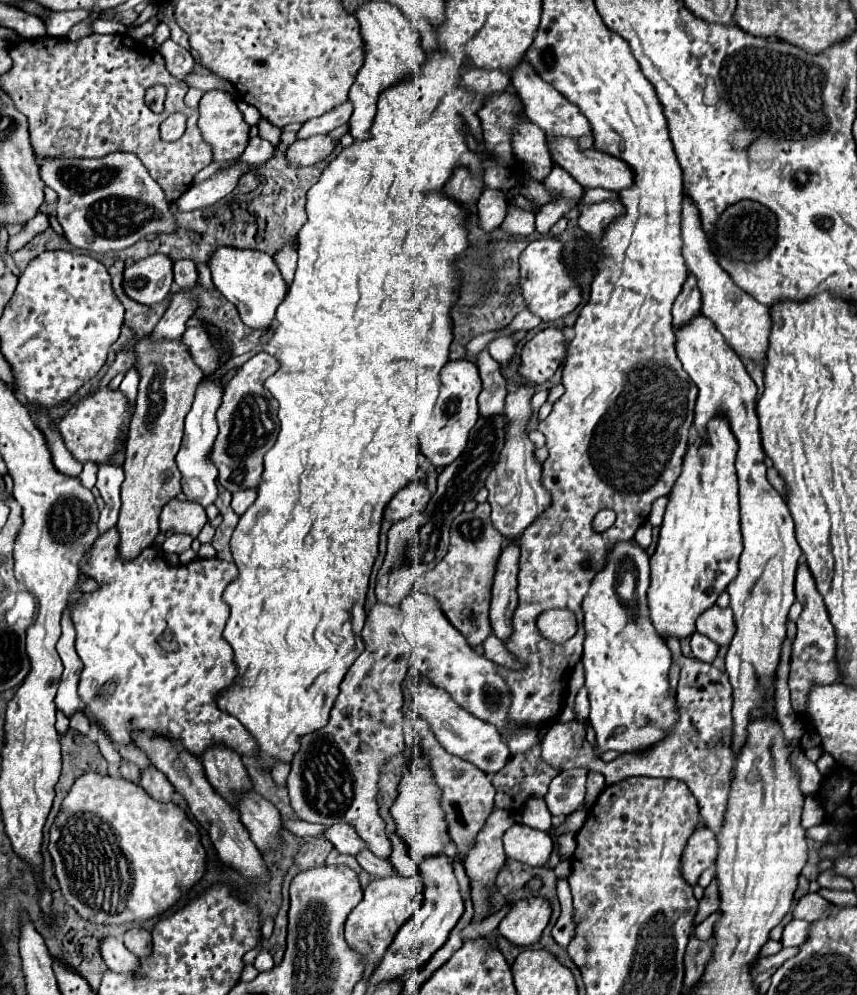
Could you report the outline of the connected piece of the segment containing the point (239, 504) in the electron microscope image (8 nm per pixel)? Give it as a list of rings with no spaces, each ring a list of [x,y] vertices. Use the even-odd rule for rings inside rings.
[[[243,489],[243,491],[235,491],[233,493],[233,501],[231,501],[231,507],[237,515],[243,515],[243,511],[257,499],[255,497],[257,491],[255,489]]]

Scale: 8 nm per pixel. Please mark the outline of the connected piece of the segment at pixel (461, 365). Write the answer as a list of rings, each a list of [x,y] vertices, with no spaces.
[[[457,359],[457,361],[449,361],[443,367],[443,371],[441,371],[441,393],[439,393],[439,399],[435,405],[433,423],[419,437],[421,453],[435,467],[447,467],[465,449],[467,439],[469,439],[469,431],[475,427],[475,423],[479,419],[479,409],[477,409],[479,393],[481,393],[481,379],[479,379],[477,365],[473,361]]]

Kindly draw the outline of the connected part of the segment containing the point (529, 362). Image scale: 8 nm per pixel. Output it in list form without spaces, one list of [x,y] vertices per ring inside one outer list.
[[[547,327],[527,341],[521,349],[519,365],[519,375],[525,379],[525,383],[541,385],[553,377],[565,359],[565,343],[565,335],[555,327]]]

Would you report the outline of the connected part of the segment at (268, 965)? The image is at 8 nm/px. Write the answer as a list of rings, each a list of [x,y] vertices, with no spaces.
[[[259,947],[259,955],[257,955],[257,959],[255,959],[253,965],[257,967],[257,971],[271,971],[275,967],[273,957],[271,957],[269,951],[265,951],[265,947]]]

